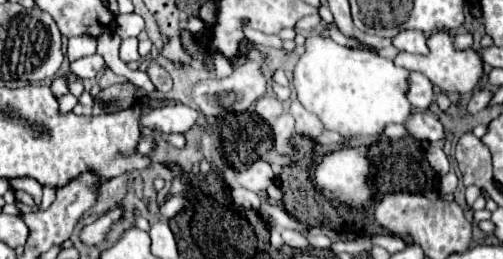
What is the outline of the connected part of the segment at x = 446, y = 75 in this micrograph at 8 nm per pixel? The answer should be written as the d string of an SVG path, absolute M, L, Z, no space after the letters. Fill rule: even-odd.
M440 31L440 33L432 33L426 41L428 45L428 55L412 55L412 53L398 53L398 57L394 59L394 63L398 67L404 67L408 71L420 71L424 73L434 87L438 87L442 93L456 93L456 95L464 95L464 93L472 93L480 79L484 77L484 61L480 57L478 51L474 51L472 47L470 49L464 49L464 51L458 51L454 47L454 39L446 33L446 31Z

